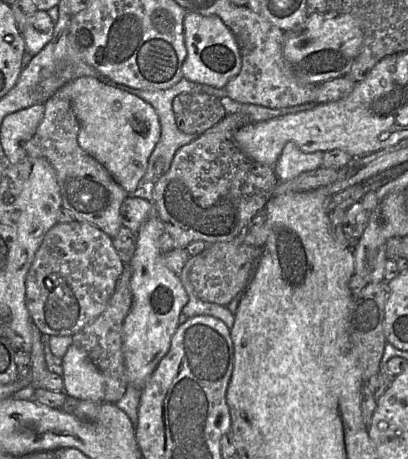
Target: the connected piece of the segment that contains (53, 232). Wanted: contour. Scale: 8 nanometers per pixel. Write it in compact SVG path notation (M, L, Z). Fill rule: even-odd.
M57 223L44 236L26 276L25 302L44 335L73 336L107 307L124 270L112 238L90 223Z

